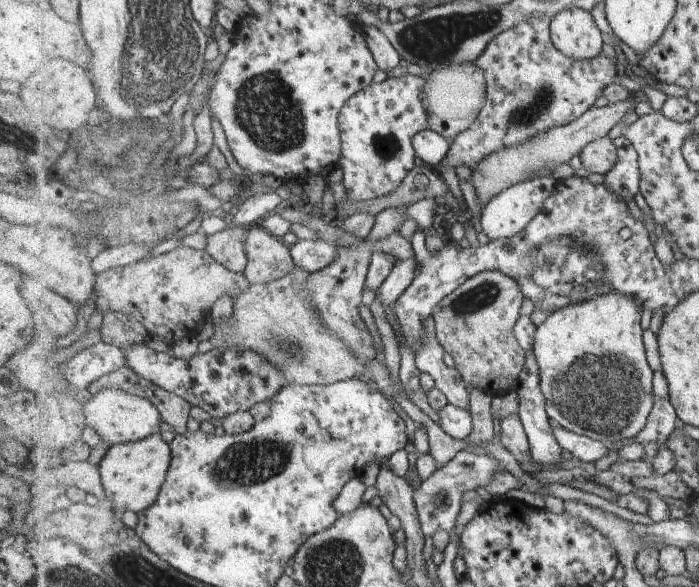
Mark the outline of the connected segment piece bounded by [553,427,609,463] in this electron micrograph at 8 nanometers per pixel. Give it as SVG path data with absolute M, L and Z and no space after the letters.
M565 427L553 428L553 434L561 448L568 450L576 460L596 463L609 454L609 444L594 437L580 435Z

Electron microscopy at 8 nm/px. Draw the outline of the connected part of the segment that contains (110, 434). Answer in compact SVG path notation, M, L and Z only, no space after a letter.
M121 389L101 390L79 412L82 424L88 425L110 446L149 438L161 432L163 422L160 409L151 400Z

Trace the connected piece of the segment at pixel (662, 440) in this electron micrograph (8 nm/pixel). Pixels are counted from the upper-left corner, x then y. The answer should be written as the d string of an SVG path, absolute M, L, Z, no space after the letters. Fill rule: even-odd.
M657 398L652 414L649 415L648 423L635 437L635 441L643 444L656 442L658 445L665 446L679 425L680 419L677 410L670 399Z

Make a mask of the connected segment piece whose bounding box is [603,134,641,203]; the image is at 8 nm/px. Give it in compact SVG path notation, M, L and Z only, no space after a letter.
M622 134L615 140L618 148L618 161L613 170L605 175L603 184L620 196L625 202L634 200L637 192L641 193L641 169L637 149Z

